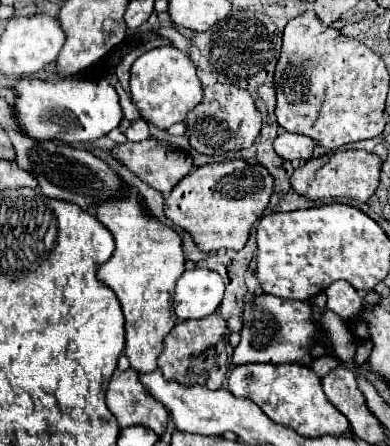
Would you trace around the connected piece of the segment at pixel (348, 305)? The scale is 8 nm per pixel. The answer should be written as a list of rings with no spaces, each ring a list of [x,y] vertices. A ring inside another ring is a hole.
[[[336,280],[334,284],[330,284],[330,288],[324,290],[324,294],[328,298],[326,306],[336,312],[342,320],[356,316],[362,308],[362,298],[350,284],[346,284],[346,280]]]

